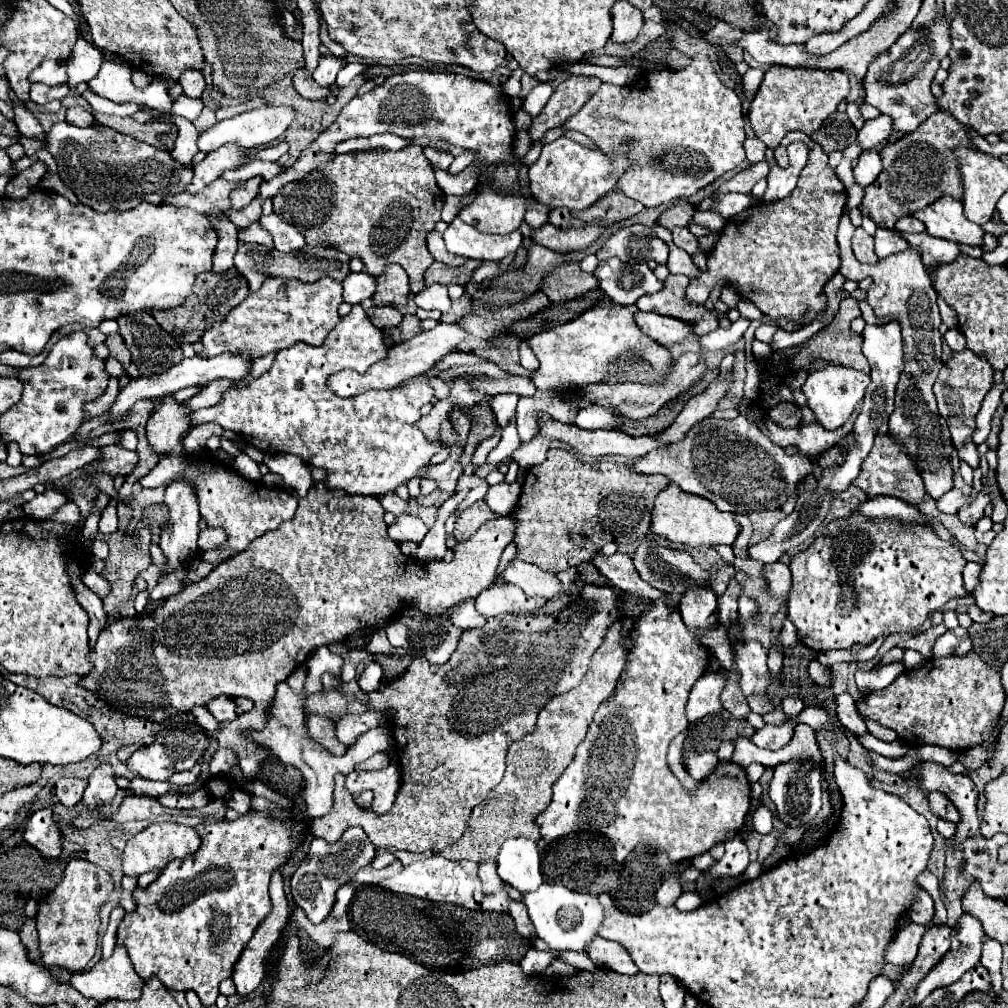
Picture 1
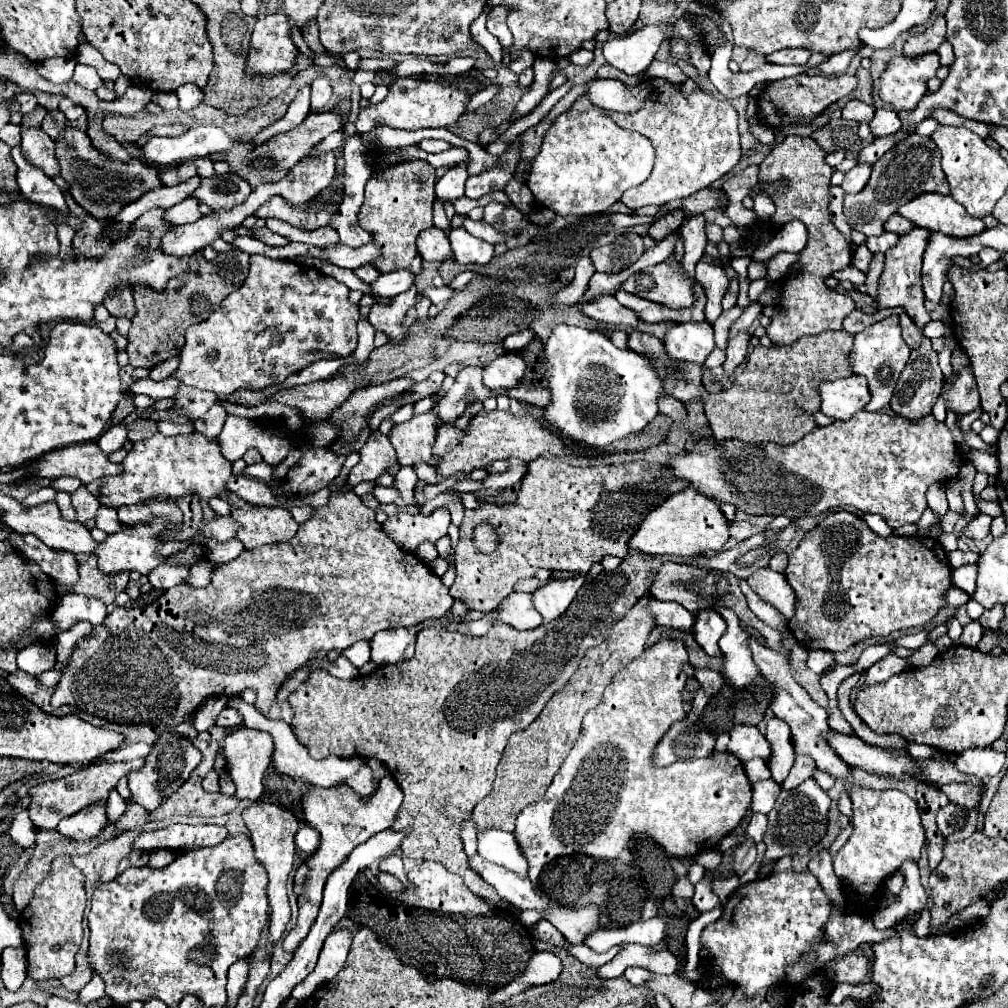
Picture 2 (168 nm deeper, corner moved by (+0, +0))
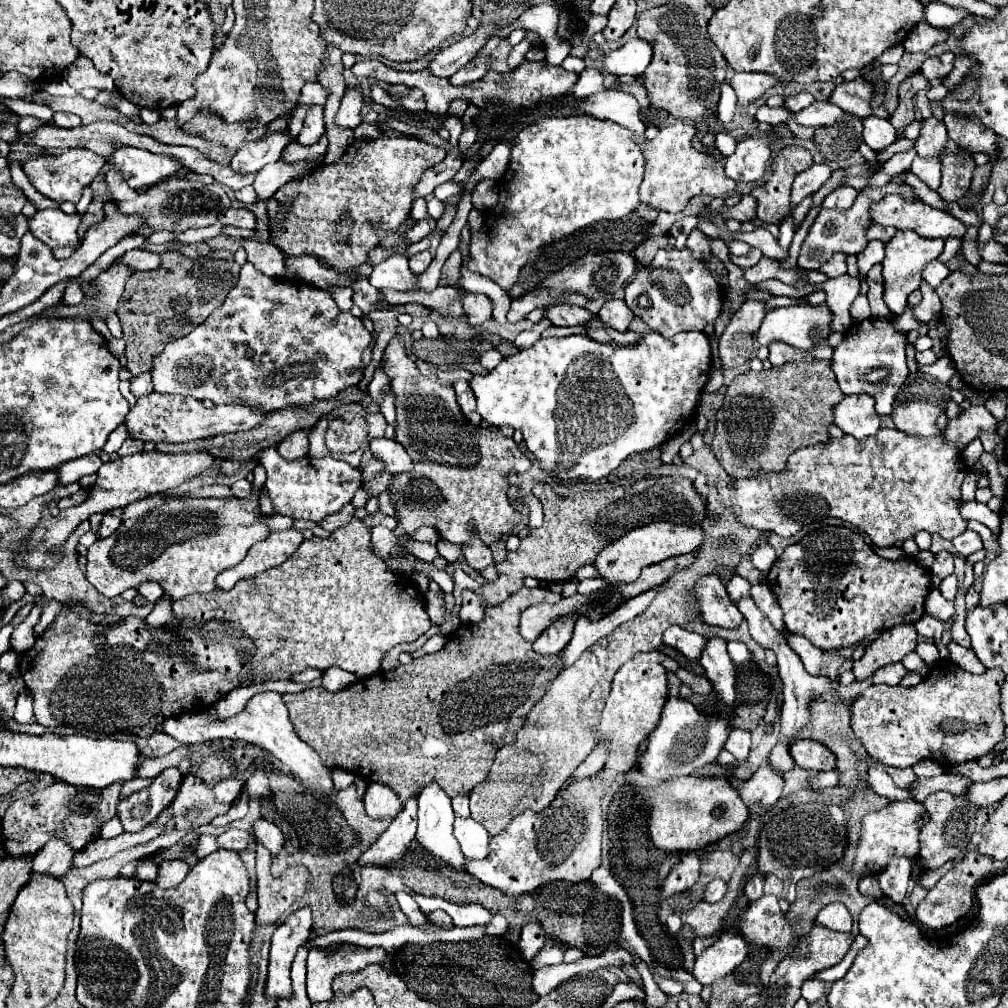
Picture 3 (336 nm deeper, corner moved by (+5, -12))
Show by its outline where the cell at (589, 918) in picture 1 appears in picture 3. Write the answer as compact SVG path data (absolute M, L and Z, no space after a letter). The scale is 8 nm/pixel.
M429 784L423 788L423 792L417 798L419 802L419 828L417 828L417 844L433 854L435 858L441 858L447 866L451 866L457 872L465 872L465 856L459 848L457 838L453 836L453 808L451 808L451 798L437 786L437 784Z

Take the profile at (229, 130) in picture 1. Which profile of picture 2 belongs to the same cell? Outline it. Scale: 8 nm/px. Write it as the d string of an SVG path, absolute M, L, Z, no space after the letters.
M196 126L184 132L182 136L150 138L142 146L140 160L154 168L166 168L186 158L224 152L236 144L238 140L232 140L216 126Z

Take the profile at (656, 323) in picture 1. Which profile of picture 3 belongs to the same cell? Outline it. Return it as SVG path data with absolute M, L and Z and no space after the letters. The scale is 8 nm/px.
M555 304L547 306L545 316L551 320L553 326L585 326L593 314L587 308L569 306L569 304Z

